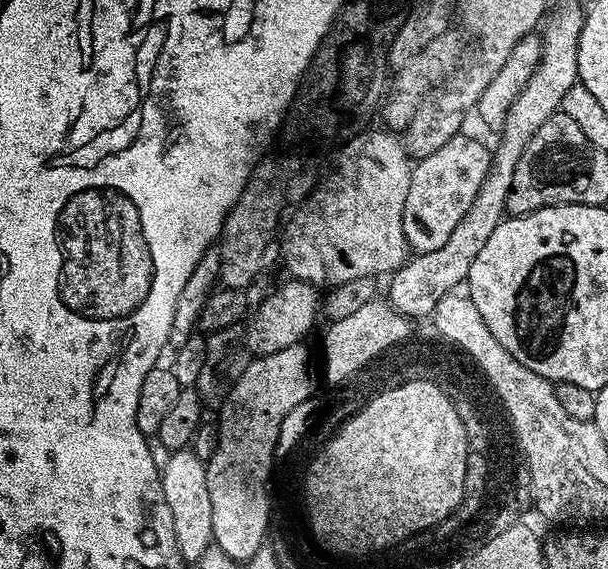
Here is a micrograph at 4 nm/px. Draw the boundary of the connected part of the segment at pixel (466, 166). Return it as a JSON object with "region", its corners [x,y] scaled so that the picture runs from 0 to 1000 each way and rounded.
{"region":[[[770,232],[750,236],[732,257],[720,260],[720,267],[689,279],[679,290],[674,337],[668,337],[668,366],[661,373],[661,401],[673,434],[684,446],[714,443],[720,436],[727,436],[727,429],[734,429],[734,422],[740,422],[740,411],[747,408],[747,401],[753,401],[753,394],[766,380],[766,373],[773,373],[773,362],[780,359],[780,351],[793,330],[793,316],[799,316],[808,293],[809,264],[796,258],[786,244],[775,243]]]}

